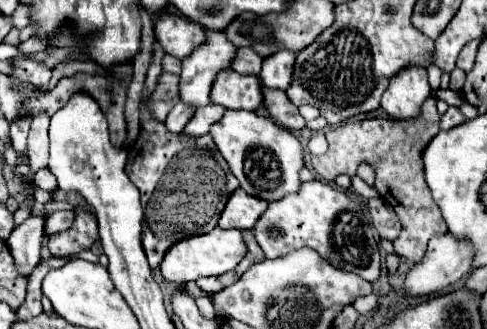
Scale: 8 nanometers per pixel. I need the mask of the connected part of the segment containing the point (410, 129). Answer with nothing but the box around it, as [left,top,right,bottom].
[312,97,446,263]

